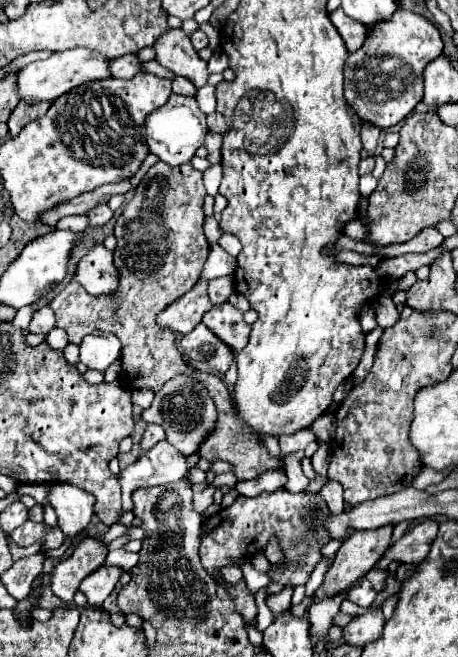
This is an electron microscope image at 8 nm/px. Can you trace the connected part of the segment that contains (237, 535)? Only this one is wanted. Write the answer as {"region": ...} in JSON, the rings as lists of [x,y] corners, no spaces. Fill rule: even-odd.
{"region":[[[280,488],[272,494],[260,494],[256,498],[238,496],[230,508],[220,510],[218,514],[214,514],[212,518],[204,522],[202,544],[200,544],[202,564],[230,592],[232,600],[236,602],[236,610],[242,614],[242,618],[246,622],[252,622],[256,618],[258,608],[246,588],[246,582],[240,582],[238,586],[226,584],[220,576],[220,568],[226,564],[236,564],[238,558],[254,556],[258,550],[266,548],[270,538],[276,536],[284,550],[286,562],[280,564],[284,568],[272,566],[272,572],[270,572],[272,580],[280,582],[282,586],[306,584],[312,570],[322,560],[320,548],[328,542],[328,534],[324,532],[324,524],[328,518],[330,518],[330,510],[318,494],[308,494],[308,492],[290,494],[284,488]]]}

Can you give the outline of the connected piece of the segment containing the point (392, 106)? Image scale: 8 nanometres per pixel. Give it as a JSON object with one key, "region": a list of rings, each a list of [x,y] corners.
{"region":[[[398,8],[388,22],[372,26],[360,50],[352,52],[344,66],[344,96],[356,114],[388,128],[402,122],[424,96],[424,66],[442,54],[440,30],[422,14]]]}

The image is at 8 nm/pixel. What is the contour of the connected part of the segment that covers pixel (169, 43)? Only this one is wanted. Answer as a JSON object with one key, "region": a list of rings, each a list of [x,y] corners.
{"region":[[[172,28],[154,44],[156,60],[170,68],[176,76],[188,78],[194,86],[202,88],[208,82],[208,64],[198,56],[190,38],[180,28]]]}

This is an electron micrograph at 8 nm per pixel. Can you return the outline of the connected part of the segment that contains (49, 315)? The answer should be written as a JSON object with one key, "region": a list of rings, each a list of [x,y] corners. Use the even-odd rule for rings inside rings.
{"region":[[[44,306],[40,310],[36,310],[28,330],[32,334],[48,334],[52,328],[56,328],[56,320],[54,320],[54,312],[50,306]]]}

